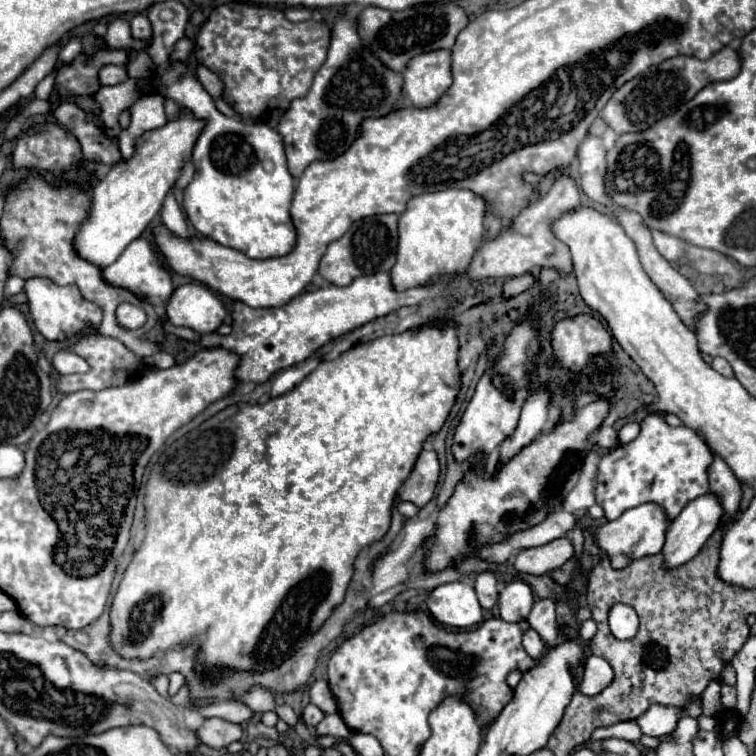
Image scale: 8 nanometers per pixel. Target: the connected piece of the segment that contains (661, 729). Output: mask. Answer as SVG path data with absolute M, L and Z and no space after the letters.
M700 699L692 701L692 703L686 705L684 709L666 707L666 705L652 705L644 715L640 715L640 717L636 719L636 723L640 725L640 729L642 729L644 735L664 737L664 735L668 735L668 733L674 731L676 721L678 721L682 715L698 717L700 713L702 713L702 711L700 711Z

